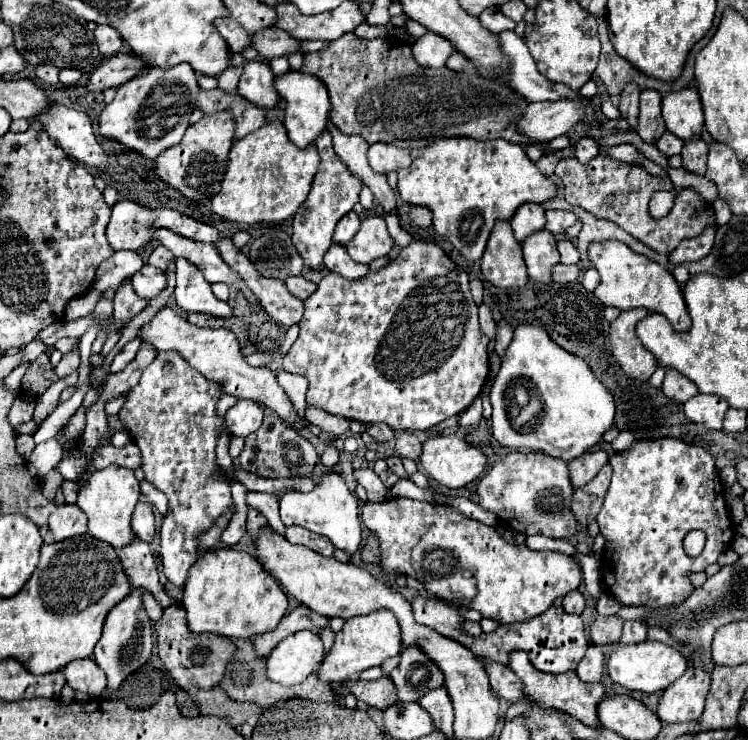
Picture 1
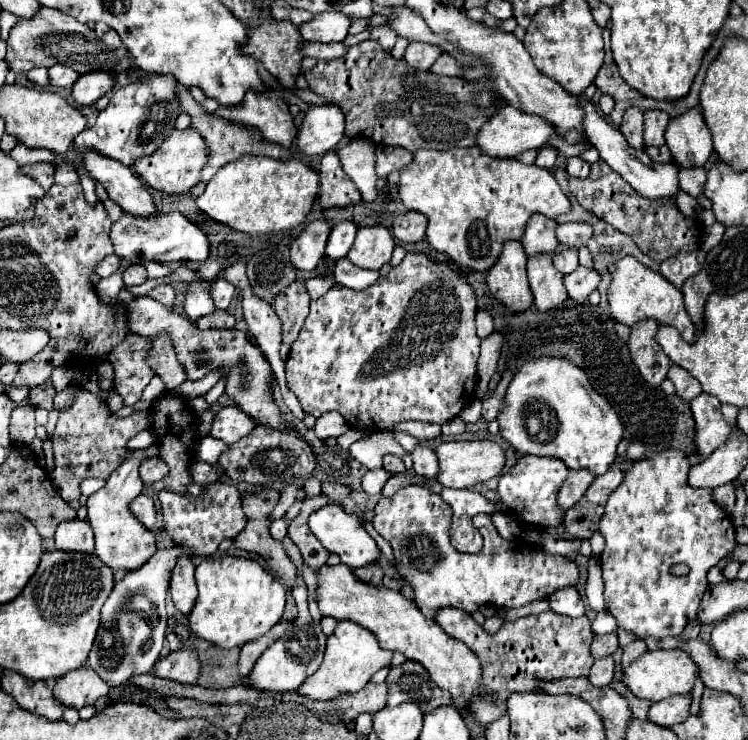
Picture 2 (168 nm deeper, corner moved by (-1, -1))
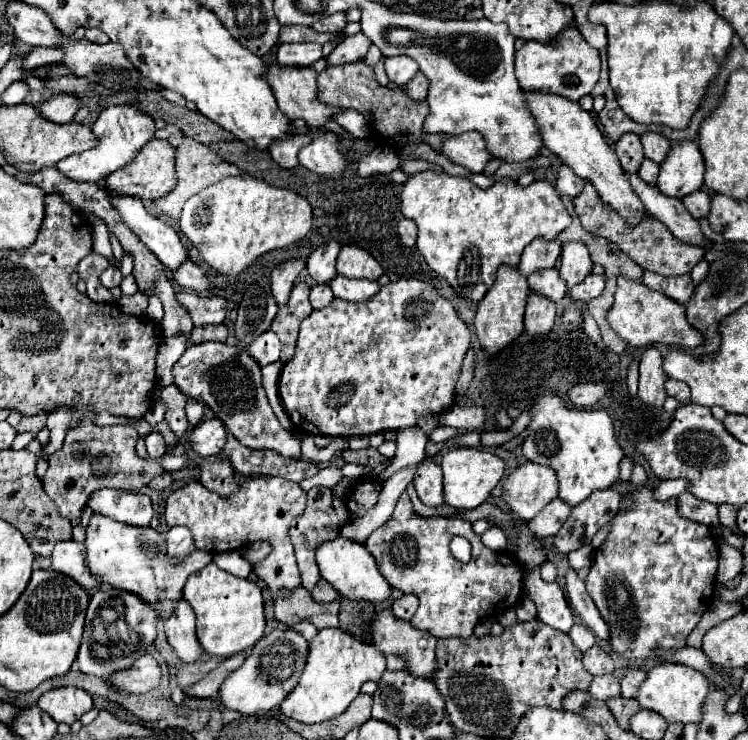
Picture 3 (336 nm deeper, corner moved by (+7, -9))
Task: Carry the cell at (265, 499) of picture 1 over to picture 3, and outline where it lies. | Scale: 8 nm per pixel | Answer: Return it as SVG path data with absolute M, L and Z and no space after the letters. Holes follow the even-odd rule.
M274 629L270 635L264 635L250 651L250 657L244 661L244 665L240 669L236 669L220 687L220 701L226 709L238 711L242 715L256 715L256 713L266 713L274 707L278 707L286 695L296 687L296 683L300 681L300 675L306 667L306 659L308 659L308 641L304 639L302 633L294 631L294 629Z

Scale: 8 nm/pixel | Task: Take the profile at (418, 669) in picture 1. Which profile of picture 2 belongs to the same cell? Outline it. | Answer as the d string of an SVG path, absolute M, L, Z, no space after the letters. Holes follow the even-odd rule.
M406 661L400 667L392 667L386 677L386 683L388 683L388 701L386 701L388 707L400 703L414 703L422 709L422 713L428 713L442 705L454 705L452 695L448 691L434 687L430 683L428 671L416 661Z

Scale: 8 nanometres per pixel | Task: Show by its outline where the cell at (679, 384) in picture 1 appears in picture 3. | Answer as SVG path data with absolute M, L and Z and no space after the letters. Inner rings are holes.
M666 379L666 383L664 383L664 387L666 387L666 393L670 395L670 397L676 397L678 399L678 403L690 403L690 389L688 389L688 385L686 383L682 383L682 381L676 381L676 379Z

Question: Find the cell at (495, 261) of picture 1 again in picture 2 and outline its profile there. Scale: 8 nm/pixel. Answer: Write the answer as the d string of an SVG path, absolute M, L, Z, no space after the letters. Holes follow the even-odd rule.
M520 241L504 243L504 253L488 271L488 289L510 313L522 313L532 307L534 299L526 277L526 253Z

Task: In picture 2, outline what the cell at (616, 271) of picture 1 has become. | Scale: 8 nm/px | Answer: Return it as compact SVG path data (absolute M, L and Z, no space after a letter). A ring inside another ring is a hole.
M634 257L620 259L608 271L612 273L612 285L608 289L608 303L610 303L610 311L612 311L614 321L632 327L642 319L654 319L660 325L676 327L682 333L684 341L688 341L688 343L694 341L696 327L684 309L684 297L682 297L680 289L676 289L660 273L644 267Z

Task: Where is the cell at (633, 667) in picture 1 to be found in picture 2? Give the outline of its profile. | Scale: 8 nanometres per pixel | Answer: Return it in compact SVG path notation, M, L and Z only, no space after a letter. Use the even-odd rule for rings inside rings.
M660 649L660 651L646 651L640 659L636 659L626 671L624 671L624 683L630 687L630 691L648 701L660 701L672 695L690 695L696 683L698 665L682 651L678 649Z

